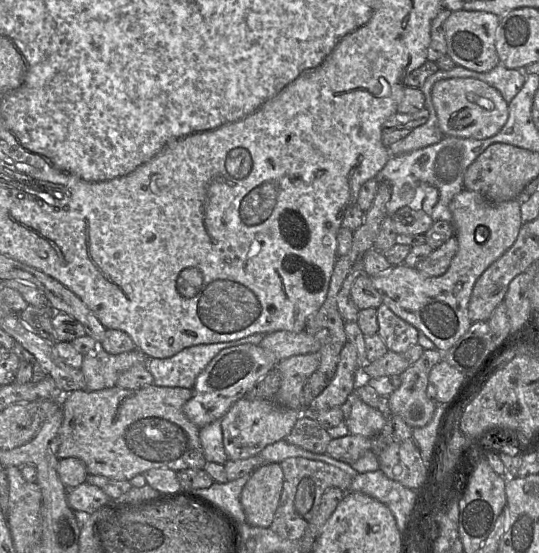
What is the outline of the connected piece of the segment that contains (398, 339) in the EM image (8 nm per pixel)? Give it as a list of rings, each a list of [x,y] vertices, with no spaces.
[[[384,303],[377,309],[378,332],[387,349],[405,352],[418,343],[418,330],[395,315]]]

